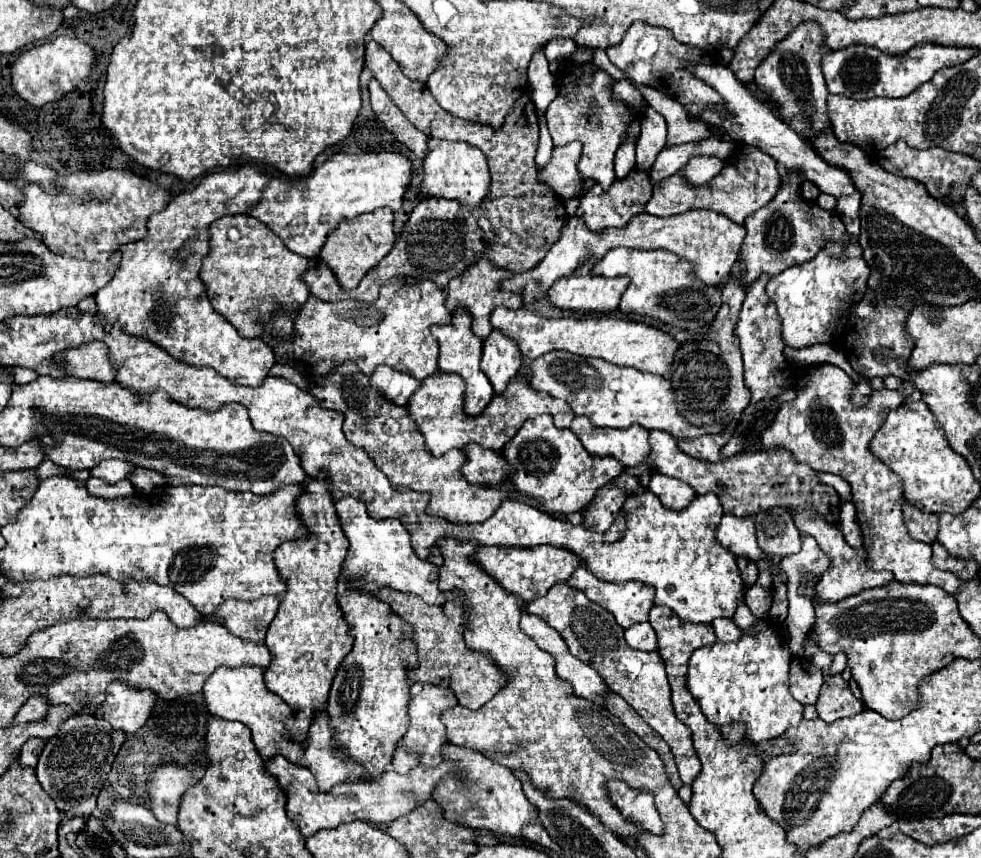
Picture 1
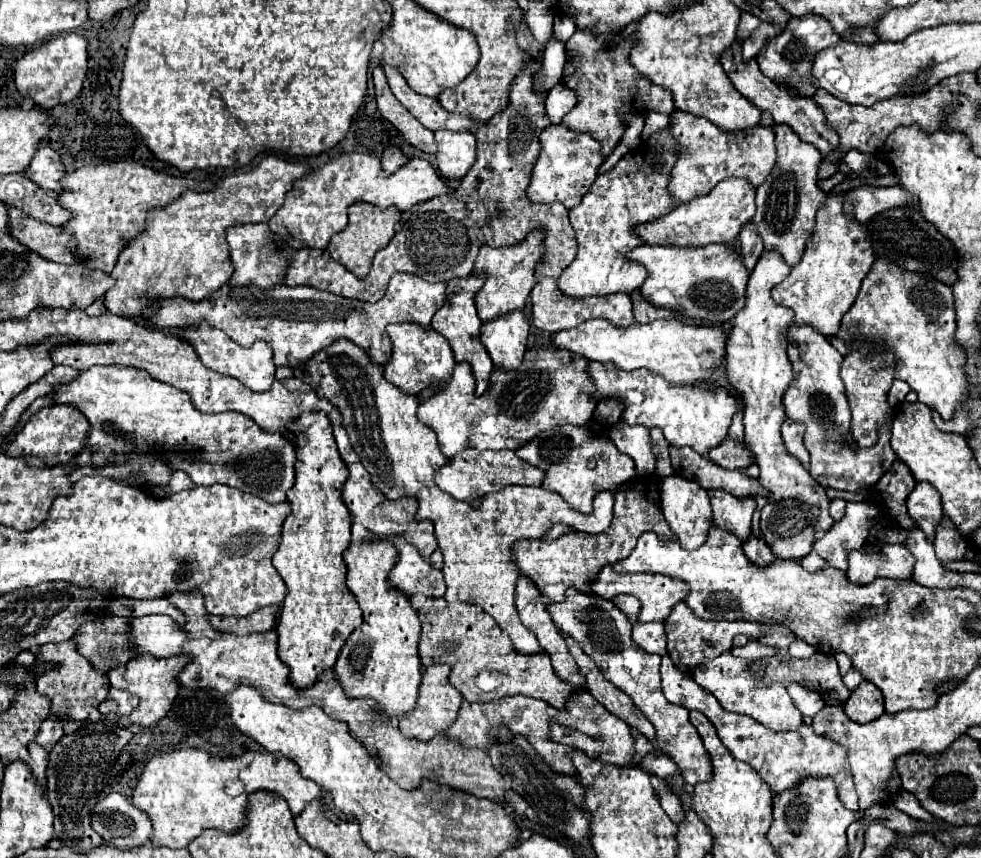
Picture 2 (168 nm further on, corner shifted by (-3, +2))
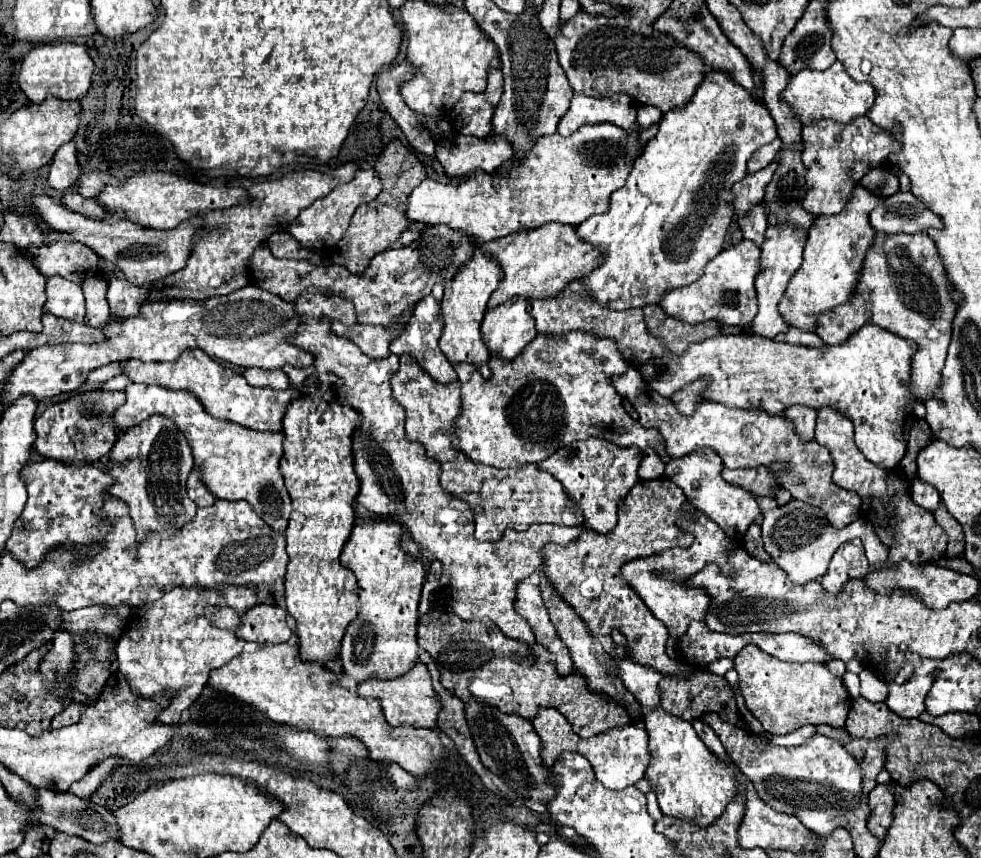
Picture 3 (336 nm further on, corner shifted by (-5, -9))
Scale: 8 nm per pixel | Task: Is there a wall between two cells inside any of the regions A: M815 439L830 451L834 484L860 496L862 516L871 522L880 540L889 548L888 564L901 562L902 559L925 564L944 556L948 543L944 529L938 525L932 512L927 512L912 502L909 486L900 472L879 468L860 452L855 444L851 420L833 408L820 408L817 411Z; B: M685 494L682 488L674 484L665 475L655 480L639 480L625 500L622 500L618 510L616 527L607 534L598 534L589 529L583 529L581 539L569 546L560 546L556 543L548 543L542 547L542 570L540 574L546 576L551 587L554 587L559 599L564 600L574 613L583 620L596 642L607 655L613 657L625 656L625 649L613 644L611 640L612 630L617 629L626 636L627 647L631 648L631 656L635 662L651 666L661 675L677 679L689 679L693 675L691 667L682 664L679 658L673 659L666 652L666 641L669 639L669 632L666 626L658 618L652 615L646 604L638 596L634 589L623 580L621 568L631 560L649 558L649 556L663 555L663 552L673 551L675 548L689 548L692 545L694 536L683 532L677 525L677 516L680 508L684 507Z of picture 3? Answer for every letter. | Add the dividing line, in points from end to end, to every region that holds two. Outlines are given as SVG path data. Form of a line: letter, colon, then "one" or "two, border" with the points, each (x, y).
A: one
B: one

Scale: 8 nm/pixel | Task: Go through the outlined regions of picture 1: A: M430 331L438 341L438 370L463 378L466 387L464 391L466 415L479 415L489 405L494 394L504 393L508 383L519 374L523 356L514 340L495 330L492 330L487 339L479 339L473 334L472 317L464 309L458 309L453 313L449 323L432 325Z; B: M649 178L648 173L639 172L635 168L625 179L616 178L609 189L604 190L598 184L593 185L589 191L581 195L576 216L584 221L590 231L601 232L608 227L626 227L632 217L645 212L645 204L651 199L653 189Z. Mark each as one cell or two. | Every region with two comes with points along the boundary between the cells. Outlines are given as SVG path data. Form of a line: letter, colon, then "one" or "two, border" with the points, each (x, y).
A: two, border (483, 340), (479, 368), (488, 379), (494, 393)
B: one

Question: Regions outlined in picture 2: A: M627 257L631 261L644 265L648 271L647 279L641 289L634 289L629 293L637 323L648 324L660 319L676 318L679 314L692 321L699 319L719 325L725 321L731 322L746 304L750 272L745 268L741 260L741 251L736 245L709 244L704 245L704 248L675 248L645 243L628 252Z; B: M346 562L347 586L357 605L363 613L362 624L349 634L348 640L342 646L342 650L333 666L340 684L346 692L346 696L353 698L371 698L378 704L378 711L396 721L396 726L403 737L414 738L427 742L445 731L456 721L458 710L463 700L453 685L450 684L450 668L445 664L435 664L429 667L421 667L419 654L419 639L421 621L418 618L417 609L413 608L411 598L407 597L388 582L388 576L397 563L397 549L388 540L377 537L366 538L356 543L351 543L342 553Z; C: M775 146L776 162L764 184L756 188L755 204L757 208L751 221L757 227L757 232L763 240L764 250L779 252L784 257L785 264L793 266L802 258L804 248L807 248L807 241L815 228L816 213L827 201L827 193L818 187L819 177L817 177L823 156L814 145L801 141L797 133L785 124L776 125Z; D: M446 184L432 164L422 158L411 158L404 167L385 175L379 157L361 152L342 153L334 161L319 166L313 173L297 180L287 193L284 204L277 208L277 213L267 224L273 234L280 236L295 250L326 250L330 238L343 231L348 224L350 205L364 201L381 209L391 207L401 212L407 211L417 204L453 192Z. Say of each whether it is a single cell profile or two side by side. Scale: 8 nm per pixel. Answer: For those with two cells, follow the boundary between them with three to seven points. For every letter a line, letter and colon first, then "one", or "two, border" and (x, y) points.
A: two, border (639, 289), (641, 295), (655, 306), (673, 310), (677, 314)
B: two, border (422, 668), (420, 670), (421, 679), (418, 685), (415, 706), (396, 720)
C: one
D: one

